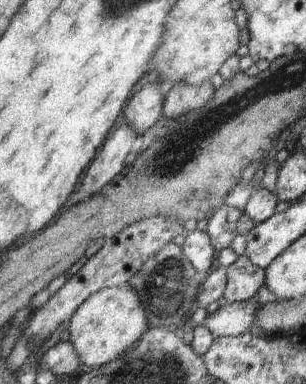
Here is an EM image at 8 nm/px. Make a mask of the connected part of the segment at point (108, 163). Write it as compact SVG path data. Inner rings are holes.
M122 123L104 142L102 150L95 160L92 160L76 193L72 193L68 203L76 205L102 193L112 183L112 179L124 171L124 161L130 155L136 139L140 139L136 129L128 123Z

